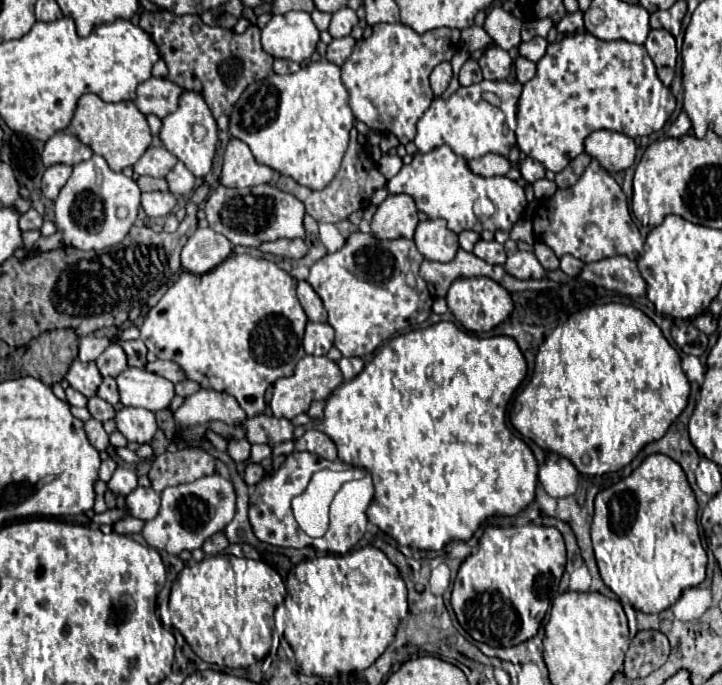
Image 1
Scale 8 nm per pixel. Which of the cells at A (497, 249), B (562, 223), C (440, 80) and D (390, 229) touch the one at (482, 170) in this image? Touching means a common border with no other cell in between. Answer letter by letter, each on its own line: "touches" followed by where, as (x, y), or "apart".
A: apart
B: apart
C: apart
D: apart

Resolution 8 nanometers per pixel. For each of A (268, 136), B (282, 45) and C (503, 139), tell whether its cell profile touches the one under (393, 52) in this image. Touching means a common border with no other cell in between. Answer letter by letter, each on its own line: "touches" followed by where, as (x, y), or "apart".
A: touches (348, 94)
B: apart
C: touches (420, 118)

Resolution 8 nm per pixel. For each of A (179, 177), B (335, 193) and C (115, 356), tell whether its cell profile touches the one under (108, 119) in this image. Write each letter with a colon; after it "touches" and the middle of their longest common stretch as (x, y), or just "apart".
A: apart
B: apart
C: apart

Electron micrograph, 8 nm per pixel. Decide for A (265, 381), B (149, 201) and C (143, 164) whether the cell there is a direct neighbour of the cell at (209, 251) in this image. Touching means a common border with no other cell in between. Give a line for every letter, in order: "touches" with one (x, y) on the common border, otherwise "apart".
A: touches (210, 269)
B: apart
C: apart

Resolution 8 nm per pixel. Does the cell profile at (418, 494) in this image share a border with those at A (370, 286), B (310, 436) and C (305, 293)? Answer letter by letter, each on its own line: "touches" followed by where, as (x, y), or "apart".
A: touches (389, 339)
B: touches (328, 436)
C: apart

